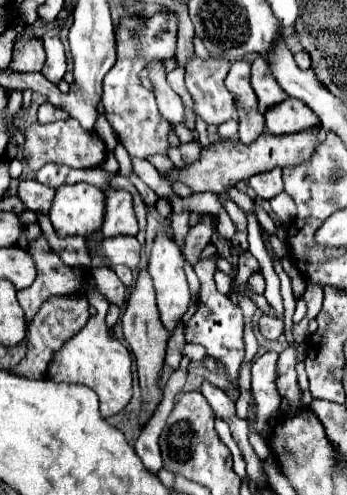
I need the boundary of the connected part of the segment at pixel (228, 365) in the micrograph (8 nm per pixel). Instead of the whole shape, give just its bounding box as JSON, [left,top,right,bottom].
[186,254,244,378]

